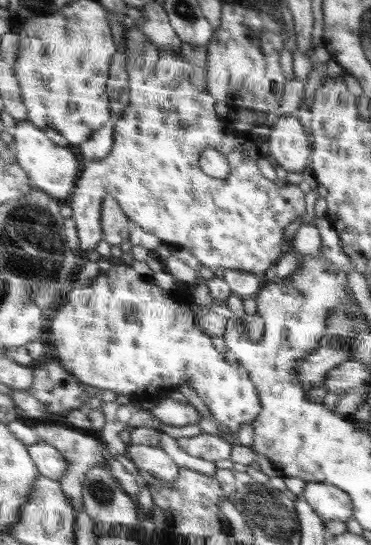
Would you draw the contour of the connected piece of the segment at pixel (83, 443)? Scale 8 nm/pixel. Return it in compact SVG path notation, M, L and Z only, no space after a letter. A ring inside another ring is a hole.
M36 425L36 433L39 440L48 445L52 445L64 461L66 461L66 472L59 480L63 493L70 499L71 506L76 512L83 510L83 485L86 482L87 473L97 466L108 466L108 461L104 459L104 447L108 447L104 442L104 437L100 432L82 431L71 425Z

